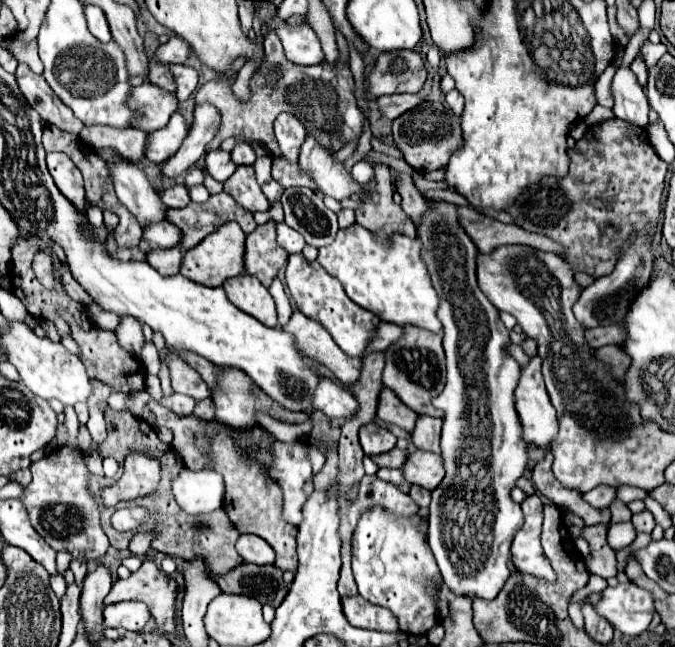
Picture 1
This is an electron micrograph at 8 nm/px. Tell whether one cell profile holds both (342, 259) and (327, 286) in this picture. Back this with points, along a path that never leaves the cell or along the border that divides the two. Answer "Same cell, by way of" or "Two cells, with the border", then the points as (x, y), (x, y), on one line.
Two cells, with the border (316, 260), (325, 268), (327, 273), (336, 277), (343, 284), (344, 292), (357, 305), (375, 314)

